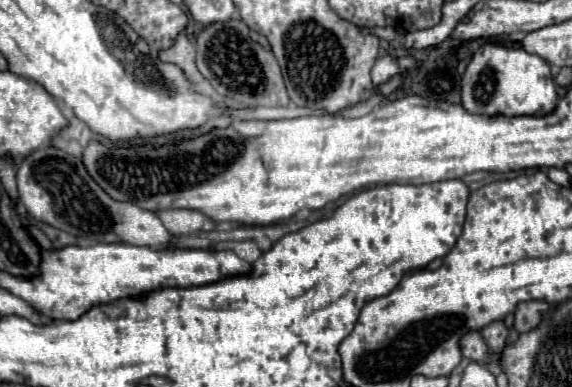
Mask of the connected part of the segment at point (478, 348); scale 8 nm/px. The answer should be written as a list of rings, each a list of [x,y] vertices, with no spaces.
[[[469,331],[469,333],[465,333],[465,335],[459,339],[459,345],[461,345],[463,357],[467,357],[467,359],[485,363],[487,357],[489,357],[487,345],[485,345],[485,341],[483,341],[483,337],[481,337],[479,331]]]

